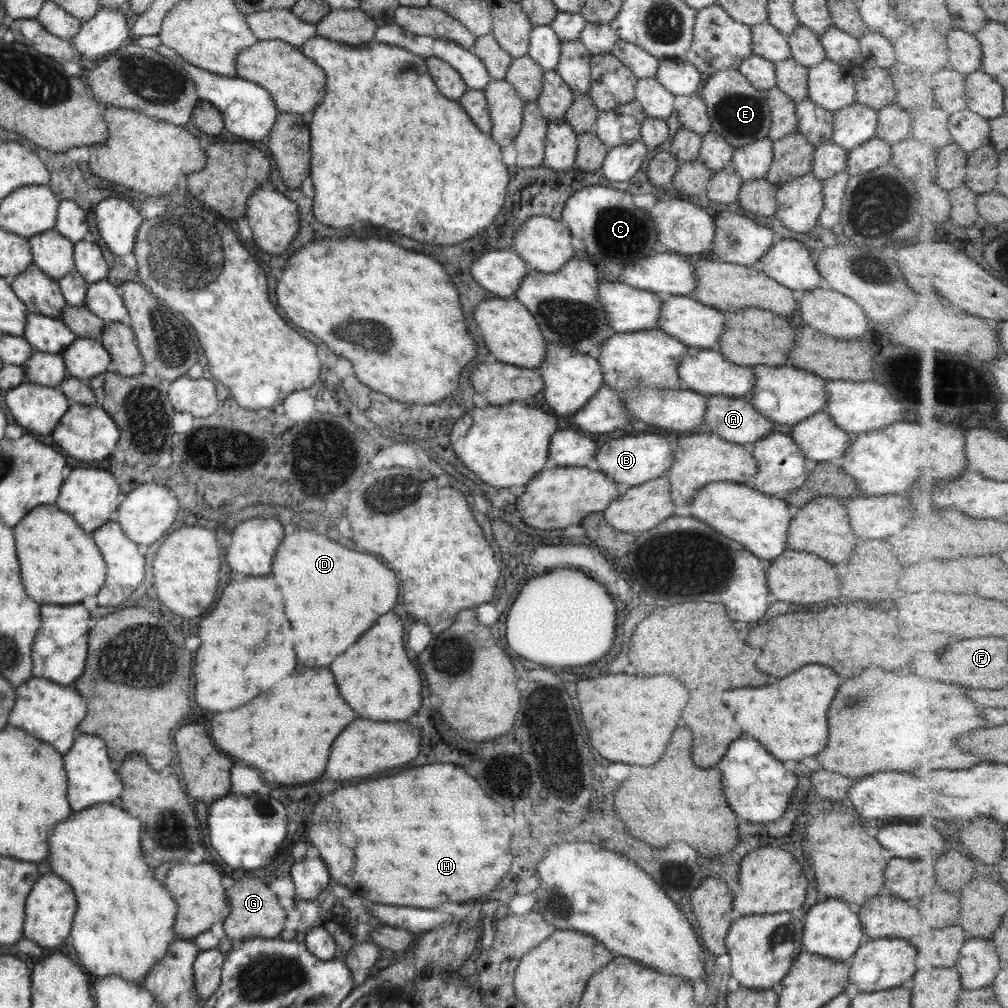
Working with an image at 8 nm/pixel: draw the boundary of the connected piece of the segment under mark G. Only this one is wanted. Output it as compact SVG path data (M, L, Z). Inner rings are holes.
M239 878L234 884L225 890L229 904L229 915L222 921L224 934L234 944L249 938L279 938L285 923L285 911L277 902L275 891L271 891L268 882L258 878Z

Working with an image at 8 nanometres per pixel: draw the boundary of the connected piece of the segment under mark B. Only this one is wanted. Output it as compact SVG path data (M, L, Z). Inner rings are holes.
M653 434L625 436L625 438L611 439L598 446L594 460L598 463L599 471L603 472L609 480L632 487L655 477L664 476L673 463L673 451L662 436L653 436Z

